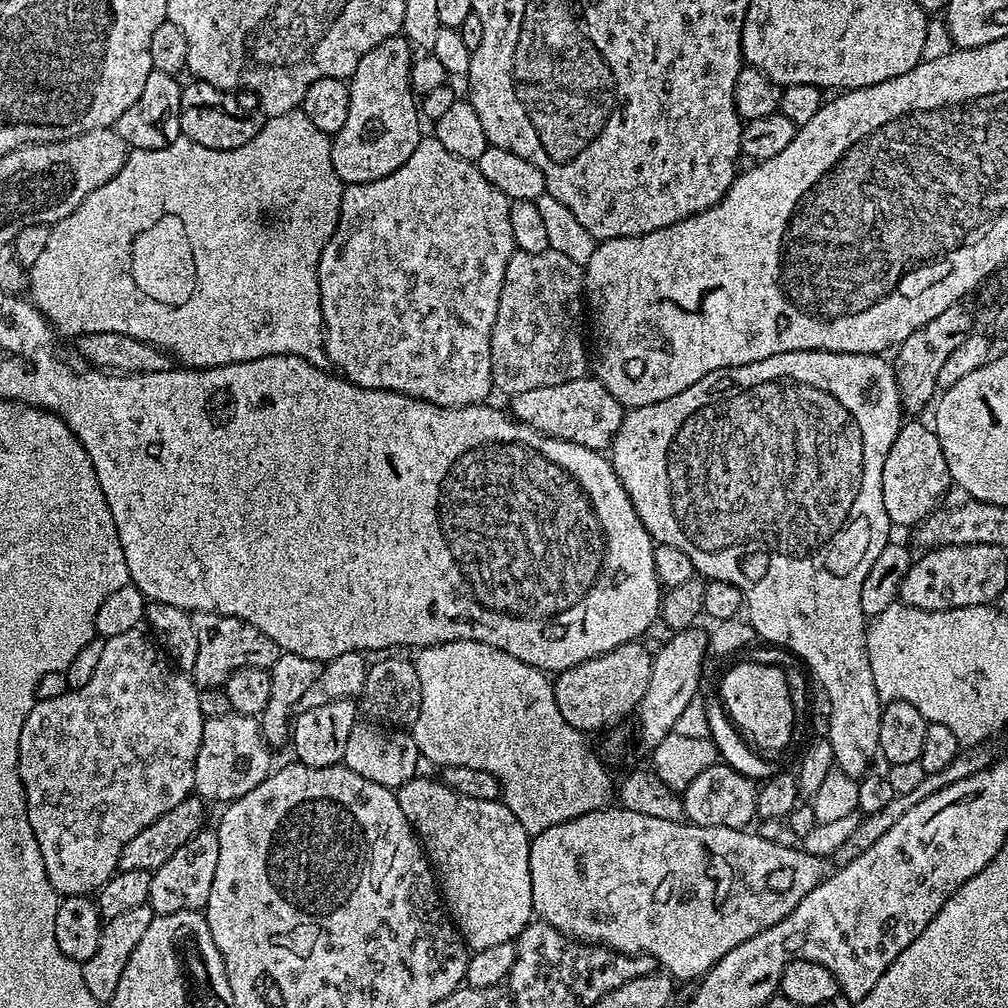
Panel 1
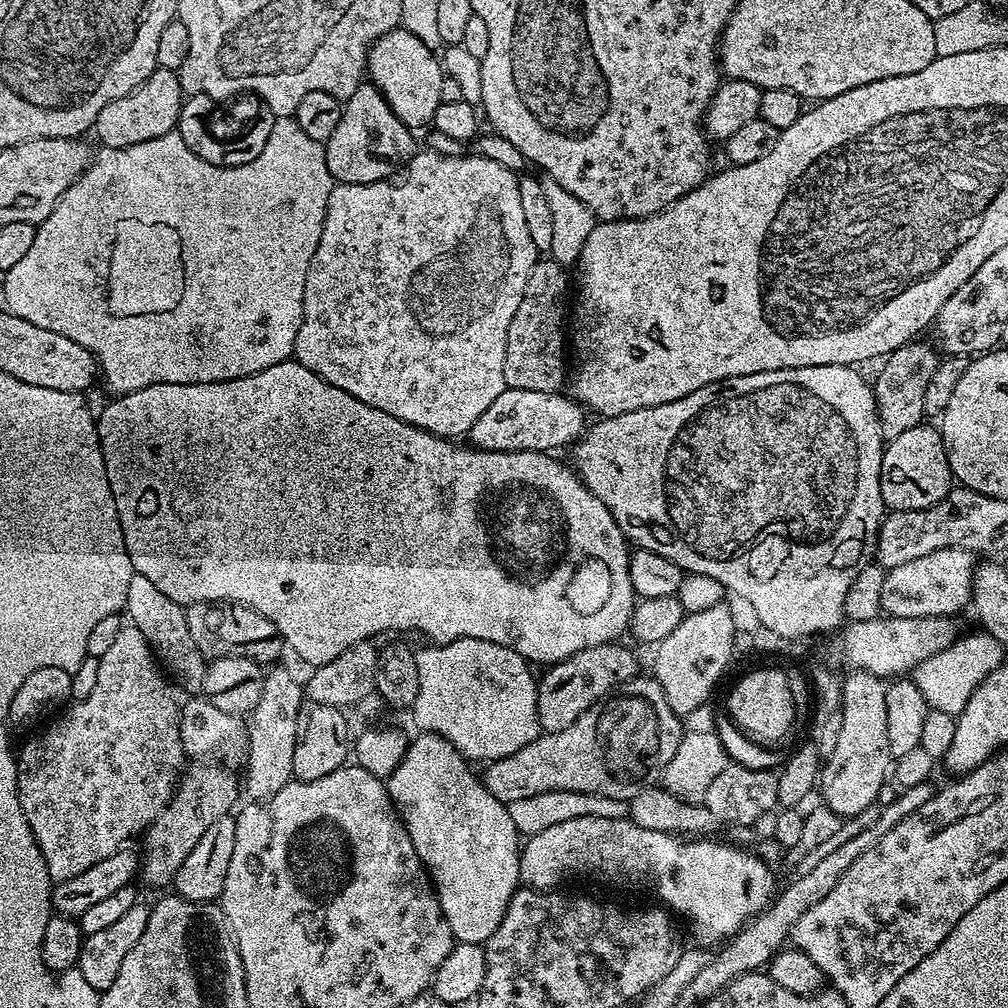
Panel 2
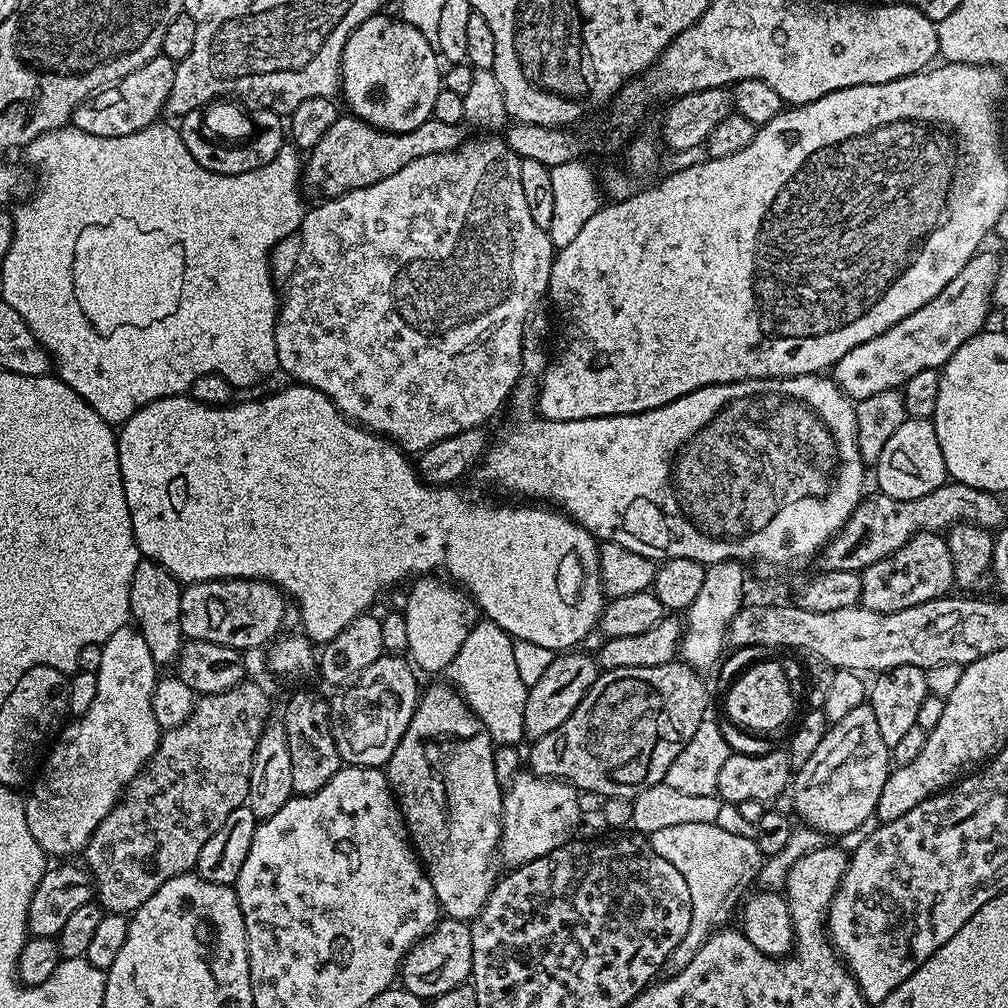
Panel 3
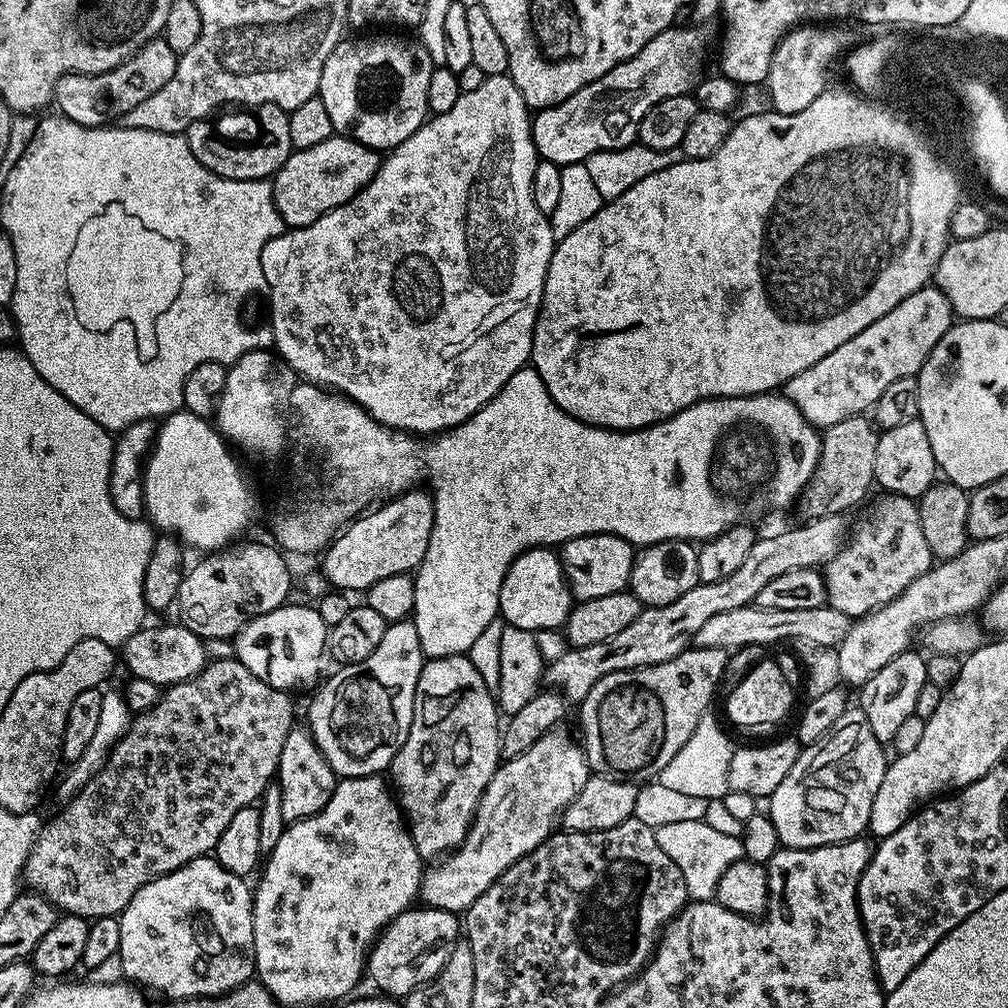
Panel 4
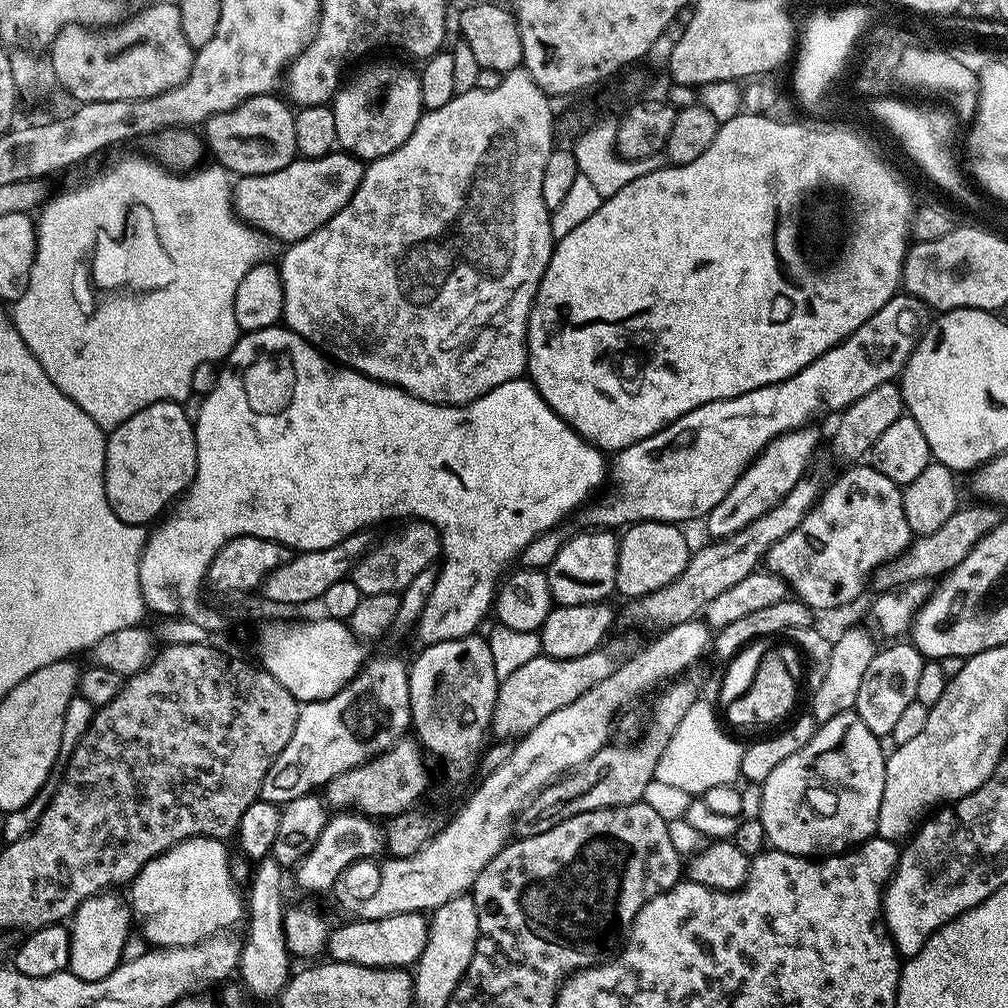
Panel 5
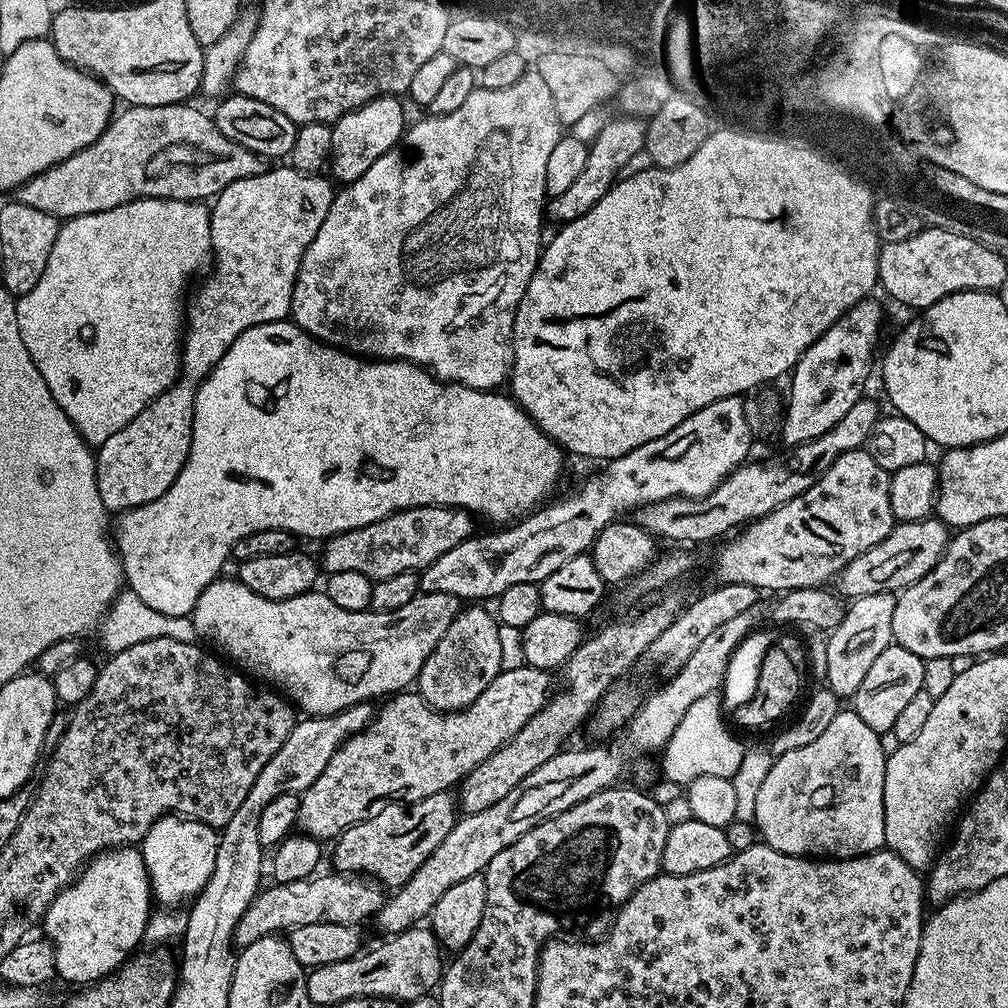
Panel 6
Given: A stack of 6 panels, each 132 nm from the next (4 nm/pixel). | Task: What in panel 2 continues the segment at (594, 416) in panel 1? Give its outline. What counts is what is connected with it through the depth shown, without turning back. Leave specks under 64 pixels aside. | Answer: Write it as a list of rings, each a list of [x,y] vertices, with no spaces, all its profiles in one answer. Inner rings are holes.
[[[506,386],[502,394],[498,394],[498,398],[494,398],[494,402],[490,402],[490,407],[478,417],[478,422],[470,426],[466,440],[471,447],[481,448],[484,452],[546,452],[552,454],[557,451],[555,448],[566,447],[567,449],[580,438],[586,428],[584,416],[586,417],[585,409],[563,391],[518,390]]]

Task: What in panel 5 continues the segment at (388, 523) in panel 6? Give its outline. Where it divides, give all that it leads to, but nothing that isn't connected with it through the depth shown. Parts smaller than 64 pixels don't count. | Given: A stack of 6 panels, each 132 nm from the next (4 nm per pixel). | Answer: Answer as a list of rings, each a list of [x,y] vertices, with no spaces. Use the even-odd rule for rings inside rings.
[[[417,519],[405,524],[408,524],[405,528],[390,533],[381,544],[374,545],[361,560],[353,563],[350,579],[362,596],[402,593],[417,574],[422,574],[422,570],[433,567],[441,559],[440,536],[434,525]]]

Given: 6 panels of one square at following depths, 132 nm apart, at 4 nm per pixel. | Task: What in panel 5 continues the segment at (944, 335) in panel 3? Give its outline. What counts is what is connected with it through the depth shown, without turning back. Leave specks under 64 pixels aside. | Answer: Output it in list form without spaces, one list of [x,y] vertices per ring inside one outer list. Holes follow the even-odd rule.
[[[897,294],[892,297],[890,302],[886,302],[886,306],[882,306],[882,310],[878,310],[878,314],[874,314],[862,326],[858,326],[858,330],[854,330],[854,334],[850,334],[840,344],[835,344],[830,350],[826,350],[826,354],[822,354],[814,362],[810,362],[810,366],[806,366],[802,370],[798,370],[798,374],[794,374],[790,378],[786,378],[777,384],[767,384],[758,390],[750,390],[746,394],[738,394],[733,400],[719,400],[718,402],[710,402],[706,406],[698,406],[698,410],[690,410],[690,414],[686,414],[682,418],[678,418],[668,428],[663,428],[658,434],[654,434],[650,438],[646,438],[642,442],[638,442],[634,446],[626,446],[621,452],[615,453],[613,462],[610,464],[610,480],[616,485],[612,488],[612,493],[605,498],[601,504],[593,503],[587,509],[589,525],[595,526],[600,530],[620,530],[630,524],[636,524],[639,520],[665,520],[668,524],[680,524],[684,520],[696,520],[707,517],[710,510],[714,510],[714,506],[718,506],[718,502],[722,502],[722,498],[726,498],[726,494],[730,490],[730,486],[734,486],[734,482],[744,469],[759,456],[760,451],[765,448],[774,438],[778,438],[787,432],[793,432],[795,428],[803,428],[809,423],[811,416],[819,414],[823,408],[829,408],[833,414],[839,414],[845,408],[849,408],[854,402],[858,402],[858,398],[862,398],[862,394],[869,393],[874,390],[874,386],[882,386],[889,382],[895,381],[900,373],[904,371],[906,362],[910,358],[910,354],[916,349],[916,343],[930,320],[930,309],[918,298],[907,294]]]

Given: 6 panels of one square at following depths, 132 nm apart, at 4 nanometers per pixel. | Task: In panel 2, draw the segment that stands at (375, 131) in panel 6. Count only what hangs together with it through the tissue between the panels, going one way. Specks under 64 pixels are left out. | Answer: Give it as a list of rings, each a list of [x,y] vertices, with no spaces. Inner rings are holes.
[[[403,26],[391,28],[369,48],[366,76],[403,124],[413,130],[419,130],[423,124],[431,125],[434,110],[438,110],[440,105],[445,75],[440,67],[440,56],[428,48],[426,42],[410,34]]]

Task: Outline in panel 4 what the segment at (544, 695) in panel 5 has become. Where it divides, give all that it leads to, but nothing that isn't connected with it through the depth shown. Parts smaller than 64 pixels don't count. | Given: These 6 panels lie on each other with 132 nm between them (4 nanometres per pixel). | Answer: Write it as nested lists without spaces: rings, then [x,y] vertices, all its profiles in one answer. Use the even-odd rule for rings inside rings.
[[[843,512],[828,514],[817,520],[800,522],[797,528],[788,528],[773,536],[761,535],[754,546],[750,546],[750,554],[746,554],[742,566],[738,566],[730,578],[722,578],[722,582],[696,584],[694,590],[686,590],[682,598],[674,598],[674,602],[666,606],[645,607],[638,618],[630,622],[630,626],[606,638],[606,642],[594,642],[594,646],[581,648],[569,647],[560,658],[545,667],[543,679],[549,680],[552,683],[549,685],[558,690],[565,701],[579,702],[590,694],[590,690],[594,690],[594,682],[606,678],[606,674],[645,668],[674,658],[695,641],[698,630],[702,630],[702,626],[708,619],[714,618],[714,614],[749,607],[762,586],[767,586],[772,579],[779,578],[789,570],[820,568],[827,564],[844,547],[850,535],[848,518]]]

